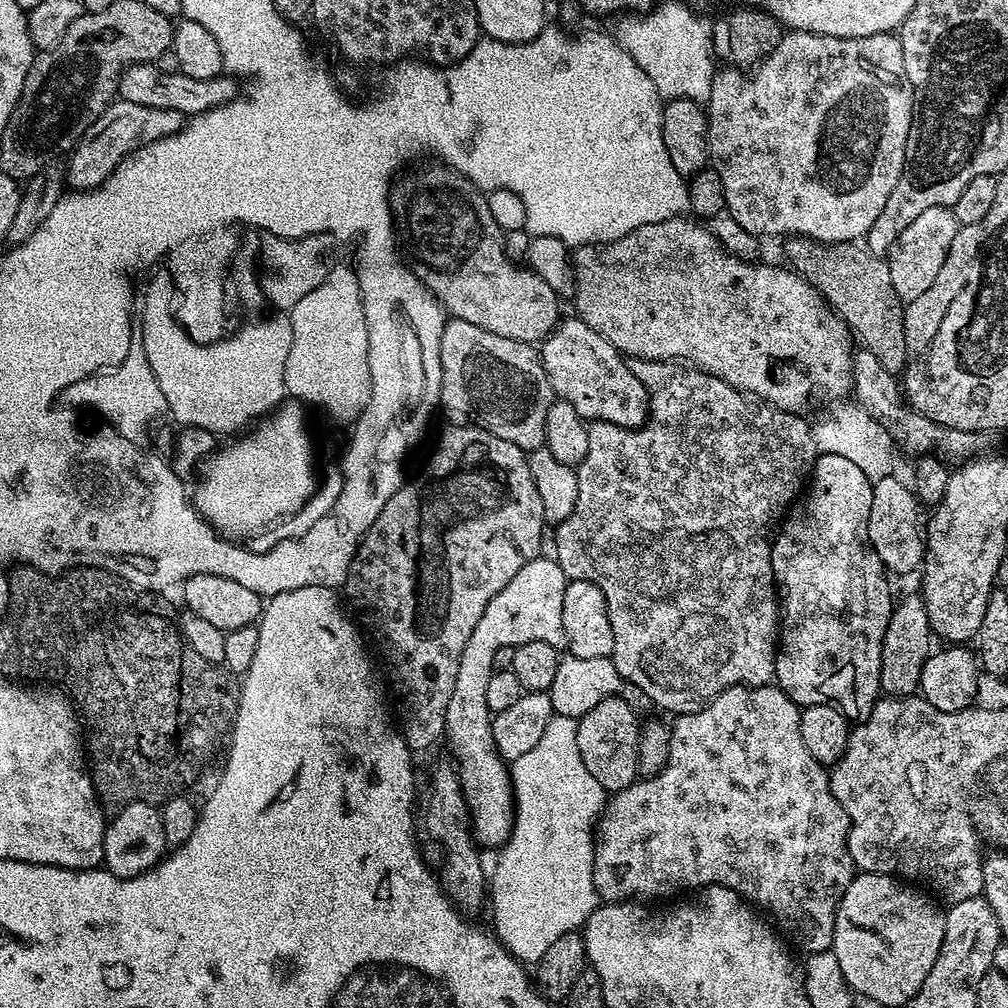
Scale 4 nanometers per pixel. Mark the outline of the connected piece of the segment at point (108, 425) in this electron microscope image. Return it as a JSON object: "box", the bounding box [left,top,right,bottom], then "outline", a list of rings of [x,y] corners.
{"box":[46,294,158,451],"outline":[[[128,294],[128,310],[127,310],[127,321],[128,321],[128,342],[124,346],[124,356],[120,357],[120,360],[113,361],[112,364],[101,364],[94,368],[89,369],[89,372],[81,374],[79,377],[75,377],[68,384],[61,385],[60,388],[56,388],[56,391],[52,391],[49,397],[49,405],[46,406],[46,410],[55,410],[61,412],[69,412],[73,416],[73,423],[76,423],[80,432],[85,435],[95,435],[96,432],[110,432],[117,439],[124,440],[129,447],[133,448],[133,451],[137,450],[150,450],[152,444],[150,443],[150,434],[148,429],[151,428],[152,422],[156,418],[156,400],[158,404],[158,389],[156,387],[156,368],[152,368],[152,356],[148,356],[148,340],[144,340],[144,314],[136,314],[136,312],[130,312],[130,294]]]}

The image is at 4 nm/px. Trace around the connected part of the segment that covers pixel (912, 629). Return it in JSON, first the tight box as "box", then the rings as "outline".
{"box":[879,593,934,696],"outline":[[[916,593],[901,601],[899,599],[893,607],[890,622],[887,623],[886,634],[883,635],[879,680],[880,689],[885,695],[909,696],[919,689],[922,666],[932,652],[931,640],[934,638],[923,597]]]}

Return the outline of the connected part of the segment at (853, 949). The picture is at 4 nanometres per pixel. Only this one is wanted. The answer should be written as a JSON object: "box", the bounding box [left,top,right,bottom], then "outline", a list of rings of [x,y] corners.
{"box":[830,872,945,1006],"outline":[[[882,872],[853,875],[850,886],[840,897],[830,951],[838,958],[838,966],[842,966],[842,974],[857,997],[869,996],[880,1004],[902,1006],[915,998],[926,974],[930,974],[930,966],[934,966],[934,958],[938,958],[938,950],[942,950],[945,909],[935,902],[927,891]]]}

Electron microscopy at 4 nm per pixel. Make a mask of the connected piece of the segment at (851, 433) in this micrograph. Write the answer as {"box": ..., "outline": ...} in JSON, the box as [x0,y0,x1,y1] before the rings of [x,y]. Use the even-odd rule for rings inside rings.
{"box":[812,402,894,482],"outline":[[[836,402],[825,416],[820,416],[812,424],[812,437],[817,453],[839,454],[854,462],[854,466],[860,467],[862,474],[873,482],[881,480],[883,476],[893,475],[892,452],[894,445],[890,434],[882,430],[882,426],[864,408],[855,402]]]}

